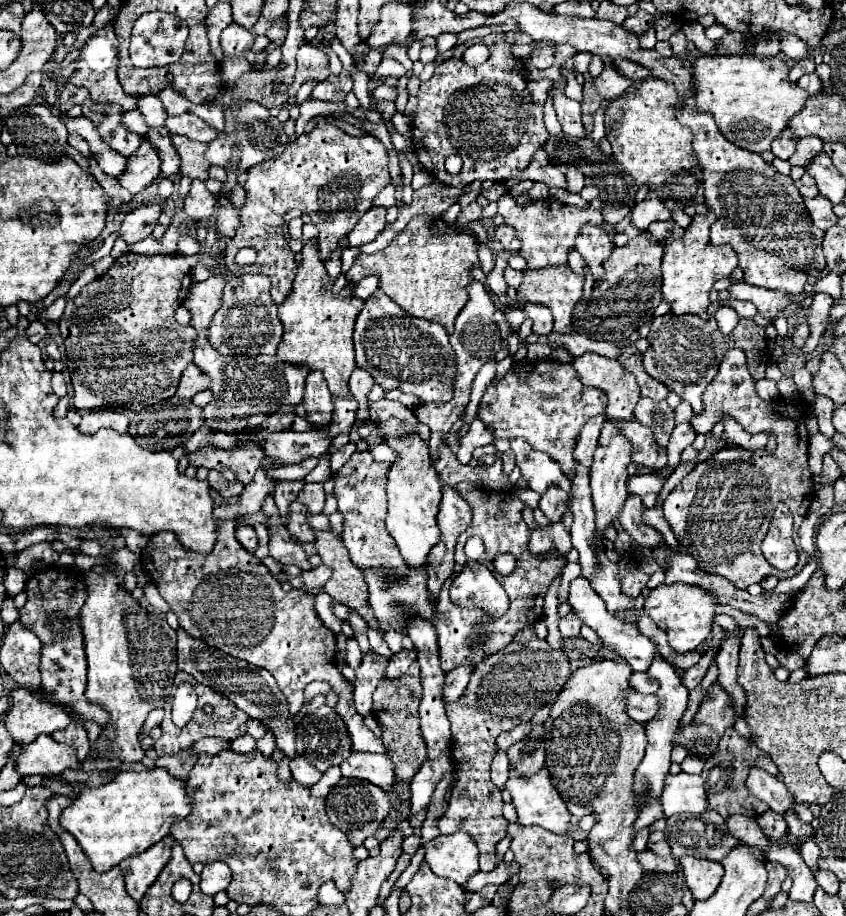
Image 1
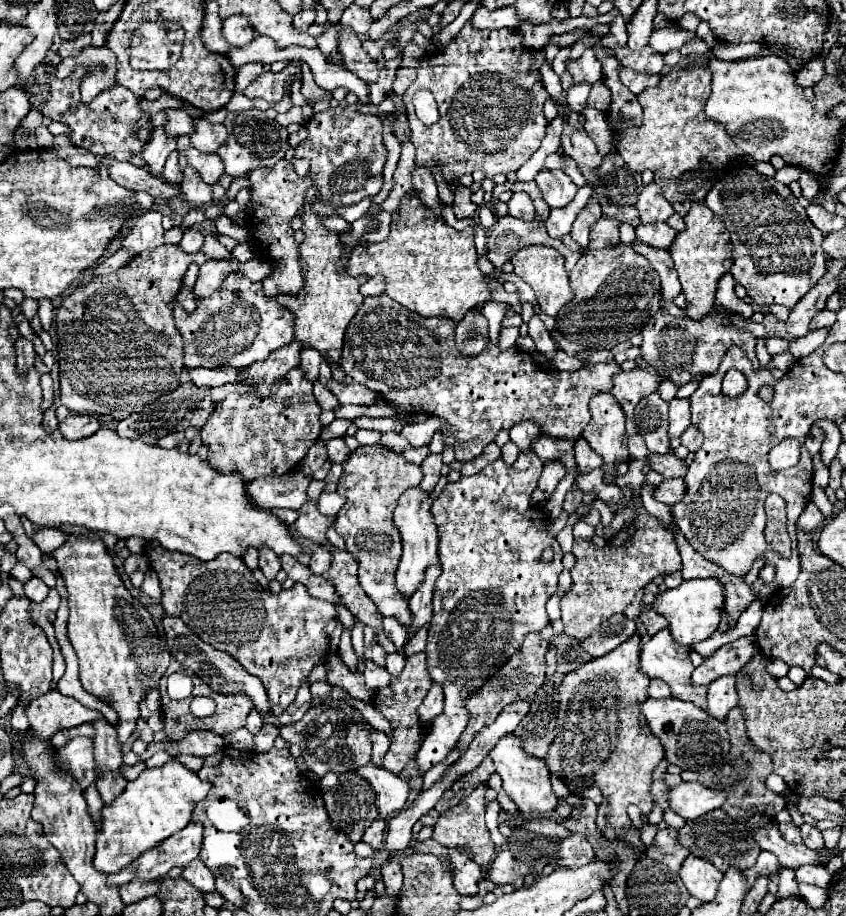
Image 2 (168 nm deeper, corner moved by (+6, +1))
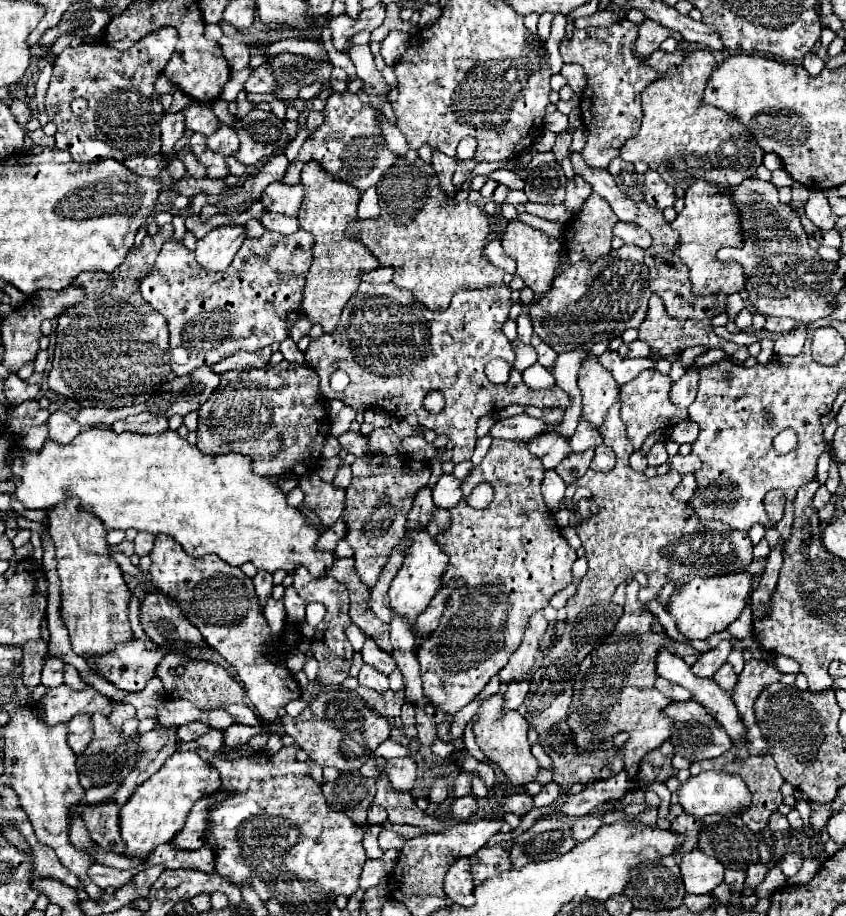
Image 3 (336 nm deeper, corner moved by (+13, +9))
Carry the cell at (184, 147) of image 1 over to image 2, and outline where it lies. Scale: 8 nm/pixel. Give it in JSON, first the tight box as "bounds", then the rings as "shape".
{"bounds":[178,137,224,185],"shape":[[[178,137],[178,153],[186,155],[188,165],[192,165],[200,173],[200,177],[206,183],[210,183],[210,185],[216,183],[218,177],[224,173],[224,165],[222,165],[222,161],[220,161],[218,155],[214,155],[214,153],[202,153],[202,151],[190,147],[186,137]]]}

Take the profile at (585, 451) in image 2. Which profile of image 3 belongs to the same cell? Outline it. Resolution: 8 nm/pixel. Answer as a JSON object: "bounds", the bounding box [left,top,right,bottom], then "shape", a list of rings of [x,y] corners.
{"bounds":[555,447,593,485],"shape":[[[589,447],[587,451],[581,451],[581,453],[571,453],[567,455],[557,467],[555,467],[555,473],[567,483],[571,485],[575,479],[581,479],[585,475],[585,471],[589,469],[589,463],[593,459],[593,447]]]}

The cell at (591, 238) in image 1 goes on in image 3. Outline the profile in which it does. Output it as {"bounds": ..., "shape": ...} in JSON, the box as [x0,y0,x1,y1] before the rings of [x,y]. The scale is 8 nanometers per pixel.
{"bounds":[565,175,591,215],"shape":[[[575,175],[571,181],[567,181],[567,195],[565,195],[565,207],[575,215],[575,213],[579,213],[579,209],[581,209],[581,205],[583,205],[583,201],[591,195],[591,185],[583,179],[583,177],[579,177],[579,175]]]}

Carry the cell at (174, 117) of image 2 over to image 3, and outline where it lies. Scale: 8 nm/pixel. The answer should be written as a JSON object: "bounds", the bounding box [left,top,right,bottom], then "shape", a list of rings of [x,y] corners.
{"bounds":[185,103,219,135],"shape":[[[191,103],[189,107],[185,107],[185,127],[203,135],[211,135],[215,133],[215,129],[219,129],[219,119],[211,109],[201,107],[199,103]]]}

